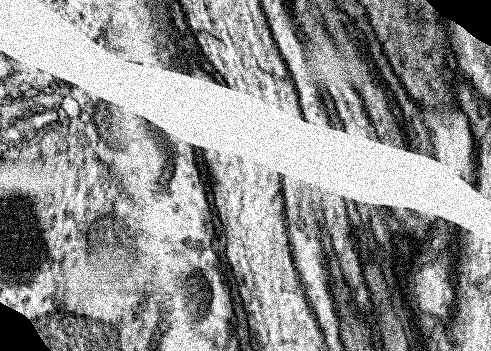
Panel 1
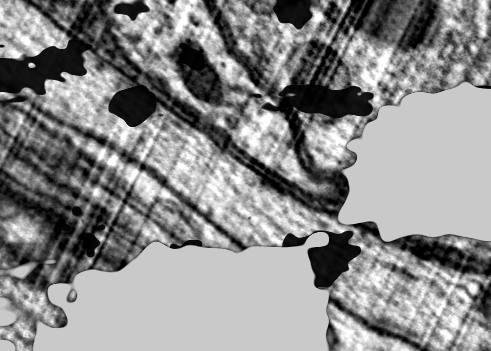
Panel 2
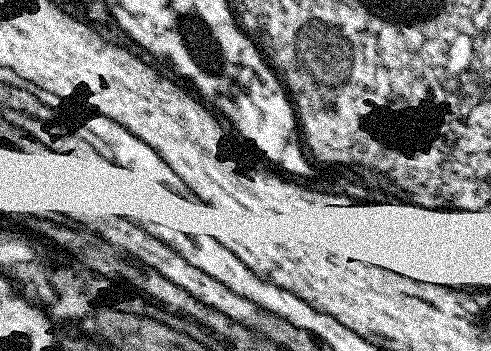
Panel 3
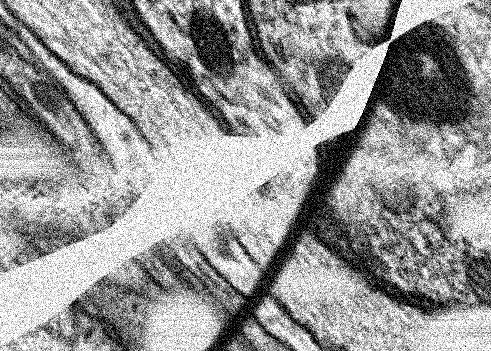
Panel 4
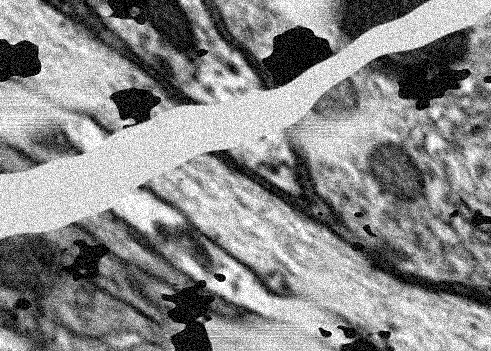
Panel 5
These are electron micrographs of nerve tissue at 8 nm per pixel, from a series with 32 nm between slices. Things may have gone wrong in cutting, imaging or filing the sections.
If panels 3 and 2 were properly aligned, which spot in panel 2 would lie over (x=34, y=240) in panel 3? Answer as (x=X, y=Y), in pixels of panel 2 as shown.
(x=38, y=218)

